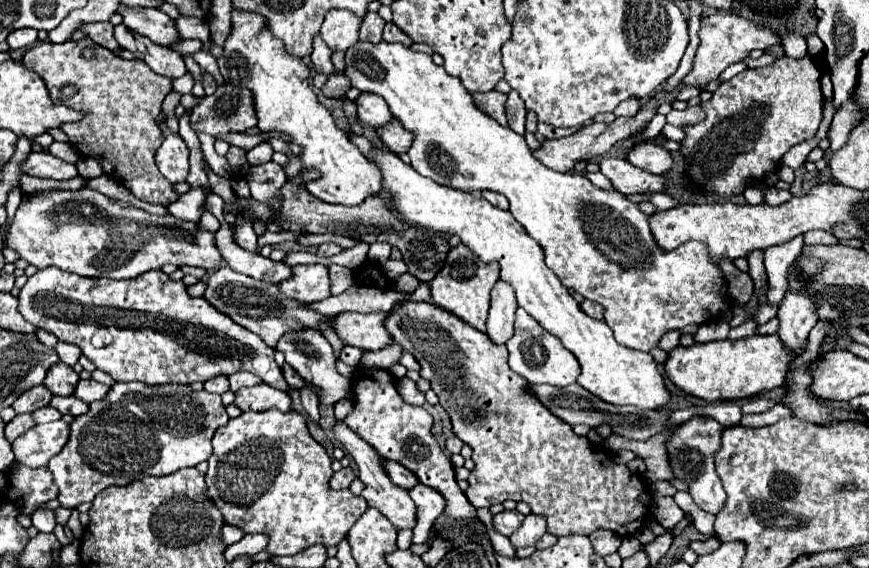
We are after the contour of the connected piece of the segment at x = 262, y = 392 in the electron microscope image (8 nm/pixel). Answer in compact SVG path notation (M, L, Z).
M258 384L258 386L244 388L244 390L236 392L234 404L242 412L246 412L246 410L262 412L262 410L268 410L272 406L278 406L280 410L290 410L290 396L282 390L268 386L268 384Z

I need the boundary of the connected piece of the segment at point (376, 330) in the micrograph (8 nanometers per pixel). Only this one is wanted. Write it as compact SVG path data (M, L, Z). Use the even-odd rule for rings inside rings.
M344 312L336 316L336 334L350 346L358 346L362 350L382 350L390 346L394 340L384 330L386 312L372 314L356 314Z

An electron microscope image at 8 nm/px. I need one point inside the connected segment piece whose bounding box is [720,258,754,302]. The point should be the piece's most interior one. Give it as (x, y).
(741, 287)

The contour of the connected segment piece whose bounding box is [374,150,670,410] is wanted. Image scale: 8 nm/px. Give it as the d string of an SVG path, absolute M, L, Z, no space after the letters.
M374 150L374 164L380 168L384 176L384 190L390 192L394 210L402 218L428 230L456 234L484 262L494 260L500 264L500 276L516 290L518 306L534 316L544 330L558 336L560 342L578 358L582 368L578 384L582 388L616 406L630 404L640 410L658 410L668 404L670 392L664 386L664 378L652 354L620 346L614 340L612 330L602 320L592 320L586 316L556 274L544 264L542 248L528 238L526 230L510 212L488 204L484 198L480 198L480 194L460 192L420 176L394 152Z

